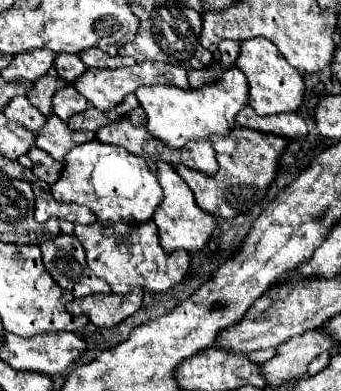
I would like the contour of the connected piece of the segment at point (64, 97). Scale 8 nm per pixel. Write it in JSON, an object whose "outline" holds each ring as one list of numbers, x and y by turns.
{"outline":[[66,85,64,89,60,89,54,97,52,97,52,111,62,119,68,121,72,115,82,113,86,109,90,109,90,101,86,101,86,97,82,97,78,91,74,91,70,85]]}

